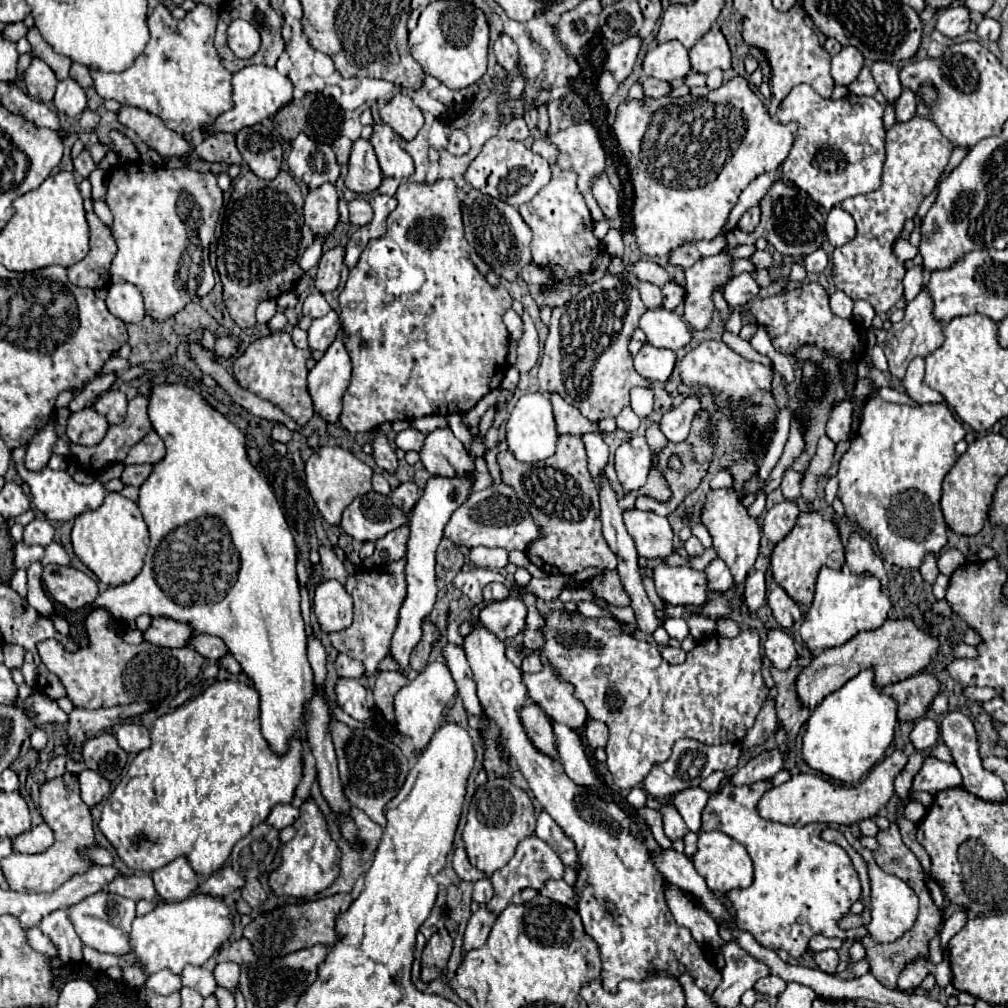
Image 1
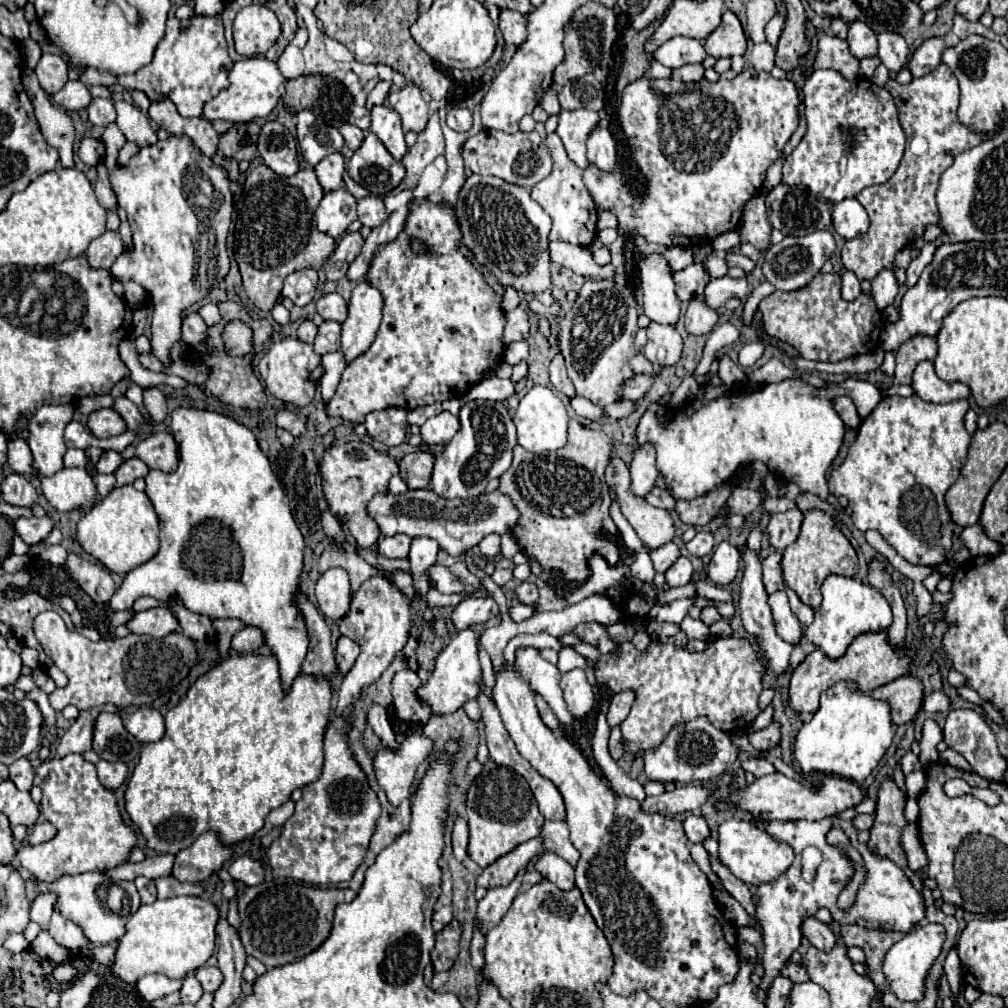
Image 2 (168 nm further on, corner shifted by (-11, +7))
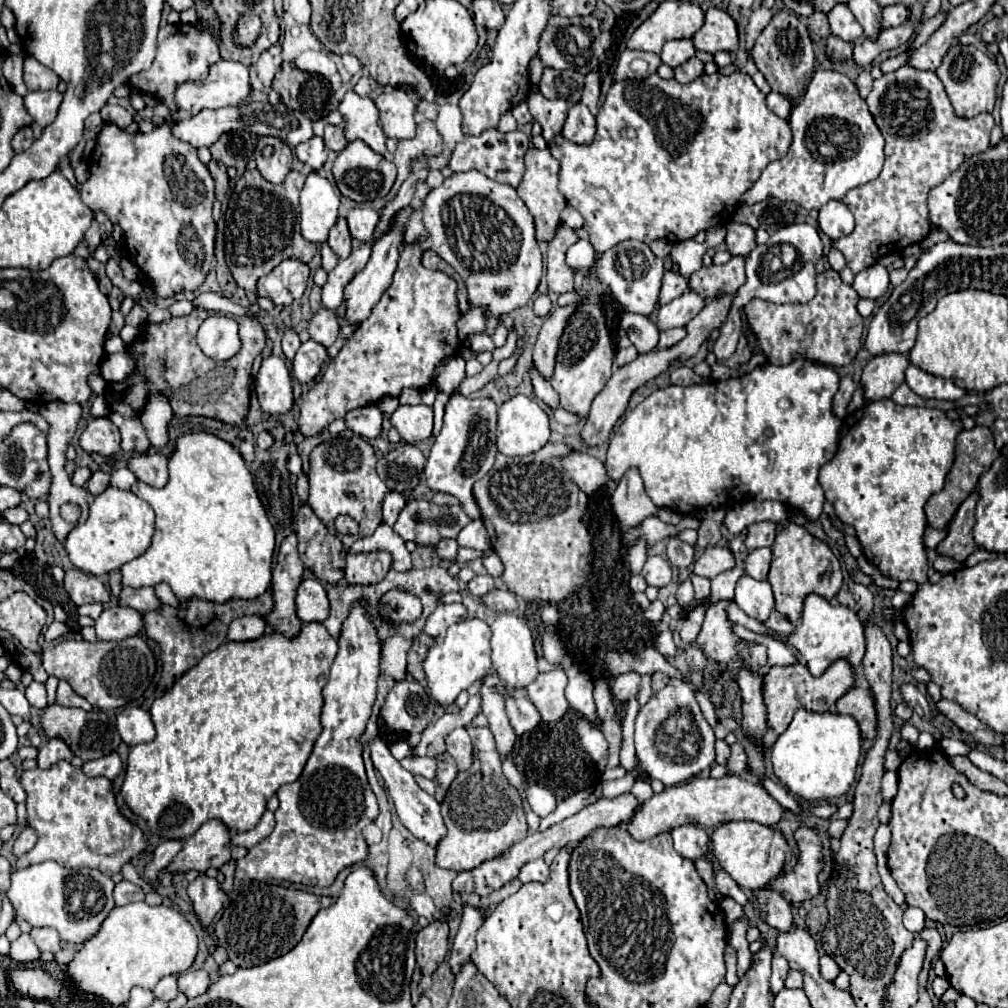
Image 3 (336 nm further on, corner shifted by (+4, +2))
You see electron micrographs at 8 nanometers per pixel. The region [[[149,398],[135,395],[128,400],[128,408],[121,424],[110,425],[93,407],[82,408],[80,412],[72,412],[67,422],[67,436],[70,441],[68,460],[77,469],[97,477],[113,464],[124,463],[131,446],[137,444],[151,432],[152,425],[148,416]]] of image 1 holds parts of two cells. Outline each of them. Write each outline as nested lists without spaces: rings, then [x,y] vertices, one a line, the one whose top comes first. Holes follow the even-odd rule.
[[[135,395],[128,400],[128,408],[121,424],[110,425],[105,438],[95,446],[82,446],[81,444],[70,443],[68,460],[77,466],[77,469],[97,477],[101,472],[108,470],[113,464],[124,463],[131,446],[137,444],[151,432],[152,425],[148,416],[149,398],[143,395]]]
[[[93,407],[82,408],[80,412],[72,412],[67,422],[68,441],[82,446],[99,444],[107,433],[110,424]]]

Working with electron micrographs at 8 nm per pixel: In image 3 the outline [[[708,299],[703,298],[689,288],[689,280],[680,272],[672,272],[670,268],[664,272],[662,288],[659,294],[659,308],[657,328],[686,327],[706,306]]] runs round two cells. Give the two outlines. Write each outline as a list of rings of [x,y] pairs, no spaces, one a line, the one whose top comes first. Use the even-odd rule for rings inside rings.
[[[670,268],[664,272],[662,278],[662,288],[659,294],[658,303],[660,305],[672,302],[674,298],[681,297],[681,294],[689,290],[689,280],[682,276],[680,272],[672,272]]]
[[[686,290],[681,297],[661,305],[656,323],[657,328],[662,331],[668,328],[686,327],[708,301],[694,290]]]

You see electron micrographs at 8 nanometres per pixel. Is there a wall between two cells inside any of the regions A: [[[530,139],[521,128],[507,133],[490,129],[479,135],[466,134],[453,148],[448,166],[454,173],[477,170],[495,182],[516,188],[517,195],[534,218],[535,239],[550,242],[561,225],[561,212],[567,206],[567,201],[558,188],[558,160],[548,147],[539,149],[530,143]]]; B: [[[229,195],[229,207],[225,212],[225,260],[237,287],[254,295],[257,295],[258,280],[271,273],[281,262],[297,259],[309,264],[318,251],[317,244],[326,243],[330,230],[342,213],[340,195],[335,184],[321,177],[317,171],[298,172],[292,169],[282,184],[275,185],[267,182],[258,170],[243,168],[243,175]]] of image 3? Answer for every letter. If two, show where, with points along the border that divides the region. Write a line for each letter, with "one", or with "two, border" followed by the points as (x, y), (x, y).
A: two, border (531, 144), (523, 156), (525, 171), (517, 188)
B: two, border (307, 172), (298, 199), (299, 229), (306, 239), (317, 243)

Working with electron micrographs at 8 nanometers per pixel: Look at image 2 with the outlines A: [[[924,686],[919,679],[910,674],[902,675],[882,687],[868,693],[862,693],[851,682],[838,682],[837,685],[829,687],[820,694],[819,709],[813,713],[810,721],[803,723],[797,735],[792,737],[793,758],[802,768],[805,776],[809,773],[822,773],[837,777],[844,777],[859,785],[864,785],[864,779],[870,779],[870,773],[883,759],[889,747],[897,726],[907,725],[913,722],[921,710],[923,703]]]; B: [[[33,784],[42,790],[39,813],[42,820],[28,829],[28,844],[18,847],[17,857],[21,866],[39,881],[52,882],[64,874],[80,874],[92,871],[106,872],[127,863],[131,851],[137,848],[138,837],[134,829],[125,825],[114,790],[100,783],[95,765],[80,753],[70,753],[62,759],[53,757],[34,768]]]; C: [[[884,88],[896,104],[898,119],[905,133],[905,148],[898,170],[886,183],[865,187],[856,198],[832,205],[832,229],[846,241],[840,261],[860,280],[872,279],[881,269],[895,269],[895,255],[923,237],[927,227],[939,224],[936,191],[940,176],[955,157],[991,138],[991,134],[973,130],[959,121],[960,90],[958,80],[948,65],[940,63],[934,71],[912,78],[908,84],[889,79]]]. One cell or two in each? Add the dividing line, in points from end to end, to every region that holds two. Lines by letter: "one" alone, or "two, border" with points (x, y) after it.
A: two, border (871, 692), (875, 698), (884, 700), (888, 704), (891, 722), (895, 727)
B: two, border (42, 819), (48, 819), (53, 822), (56, 830), (55, 834), (44, 842), (28, 844)
C: two, border (855, 199), (861, 204), (867, 214), (868, 227), (864, 233), (846, 240)

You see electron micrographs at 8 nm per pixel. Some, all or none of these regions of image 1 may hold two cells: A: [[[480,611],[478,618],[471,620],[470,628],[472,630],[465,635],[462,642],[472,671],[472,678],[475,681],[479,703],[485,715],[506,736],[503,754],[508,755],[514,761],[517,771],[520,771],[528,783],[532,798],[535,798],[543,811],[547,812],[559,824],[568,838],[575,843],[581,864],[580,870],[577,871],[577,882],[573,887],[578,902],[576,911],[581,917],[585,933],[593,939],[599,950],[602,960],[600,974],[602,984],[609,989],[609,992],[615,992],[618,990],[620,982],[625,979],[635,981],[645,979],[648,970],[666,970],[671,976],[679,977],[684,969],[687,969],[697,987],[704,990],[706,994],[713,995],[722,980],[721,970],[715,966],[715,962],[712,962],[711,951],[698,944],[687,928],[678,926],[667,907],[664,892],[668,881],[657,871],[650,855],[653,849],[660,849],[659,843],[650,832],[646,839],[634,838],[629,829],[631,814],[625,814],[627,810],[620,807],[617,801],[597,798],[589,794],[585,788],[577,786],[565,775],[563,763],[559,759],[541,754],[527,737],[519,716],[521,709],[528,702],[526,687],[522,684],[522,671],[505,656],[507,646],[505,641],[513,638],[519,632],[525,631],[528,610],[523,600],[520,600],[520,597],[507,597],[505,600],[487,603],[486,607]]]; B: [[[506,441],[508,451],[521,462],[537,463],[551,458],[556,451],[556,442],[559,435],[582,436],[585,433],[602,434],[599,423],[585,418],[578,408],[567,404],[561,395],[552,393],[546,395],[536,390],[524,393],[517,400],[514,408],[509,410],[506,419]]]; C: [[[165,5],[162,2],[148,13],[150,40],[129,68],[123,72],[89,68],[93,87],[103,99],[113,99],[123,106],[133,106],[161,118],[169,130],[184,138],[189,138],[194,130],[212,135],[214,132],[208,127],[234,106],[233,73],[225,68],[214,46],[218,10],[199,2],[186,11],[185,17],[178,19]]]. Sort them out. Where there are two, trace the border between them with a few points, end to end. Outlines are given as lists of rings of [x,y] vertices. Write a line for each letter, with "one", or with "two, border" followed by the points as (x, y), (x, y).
A: two, border (476, 619), (490, 629), (504, 641)
B: two, border (550, 395), (555, 429), (559, 434)
C: one

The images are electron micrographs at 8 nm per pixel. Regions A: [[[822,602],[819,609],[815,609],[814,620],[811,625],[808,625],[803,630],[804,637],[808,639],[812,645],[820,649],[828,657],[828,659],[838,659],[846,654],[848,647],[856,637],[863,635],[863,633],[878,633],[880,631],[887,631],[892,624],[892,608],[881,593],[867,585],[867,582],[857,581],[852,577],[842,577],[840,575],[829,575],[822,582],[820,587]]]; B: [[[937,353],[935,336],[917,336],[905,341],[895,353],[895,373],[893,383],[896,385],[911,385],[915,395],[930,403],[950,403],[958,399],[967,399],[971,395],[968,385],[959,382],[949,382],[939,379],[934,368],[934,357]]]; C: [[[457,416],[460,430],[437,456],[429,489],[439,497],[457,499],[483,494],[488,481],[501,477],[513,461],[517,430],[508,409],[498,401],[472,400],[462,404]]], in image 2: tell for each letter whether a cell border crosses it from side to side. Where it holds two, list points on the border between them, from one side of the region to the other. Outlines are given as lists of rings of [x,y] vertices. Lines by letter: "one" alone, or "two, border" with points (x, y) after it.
A: one
B: two, border (932, 361), (924, 359), (913, 369), (911, 384)
C: one

